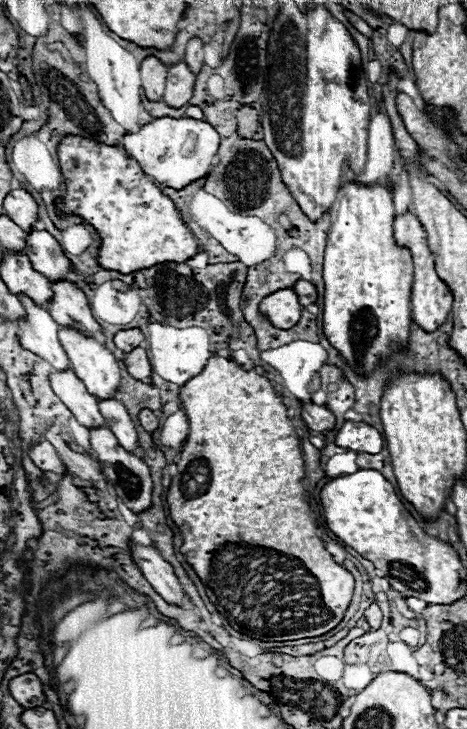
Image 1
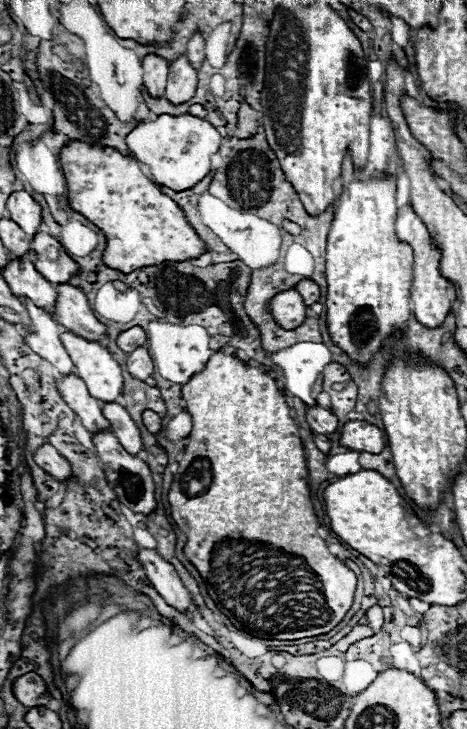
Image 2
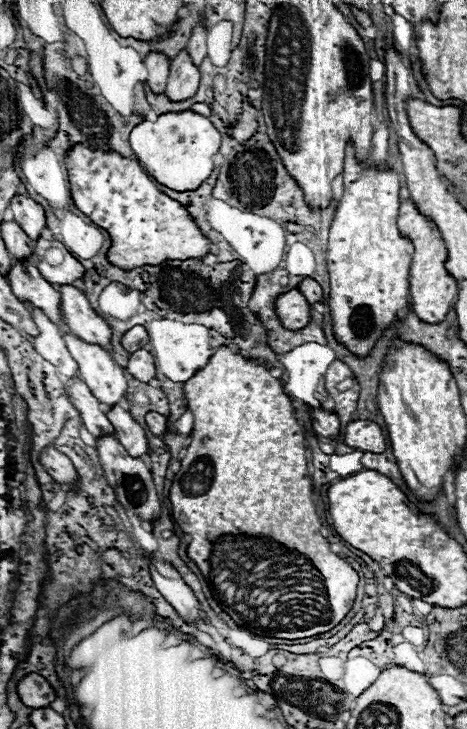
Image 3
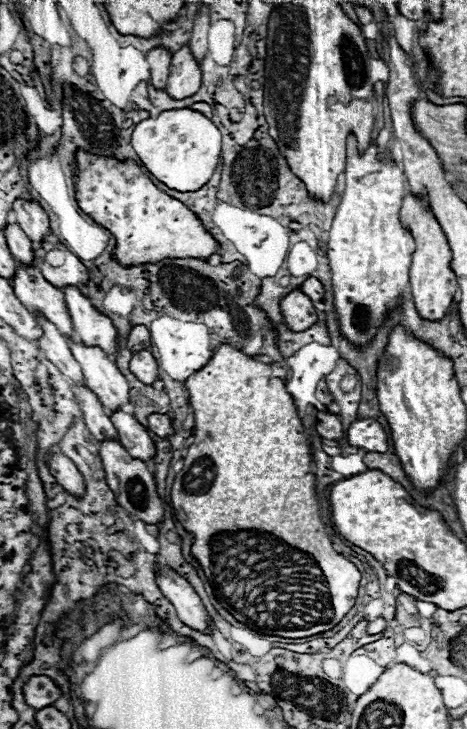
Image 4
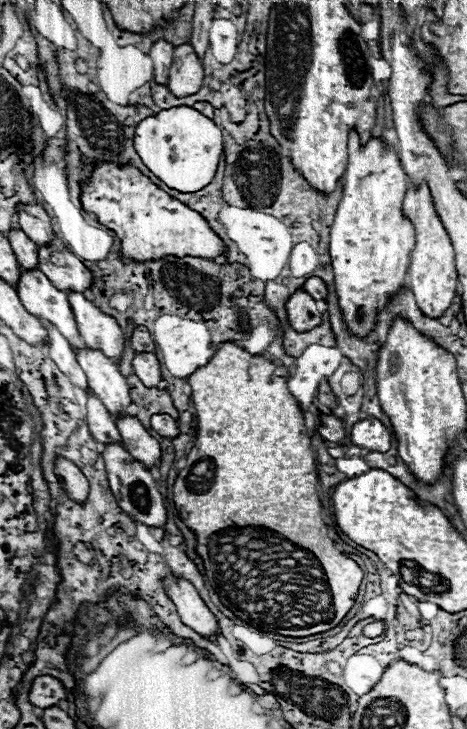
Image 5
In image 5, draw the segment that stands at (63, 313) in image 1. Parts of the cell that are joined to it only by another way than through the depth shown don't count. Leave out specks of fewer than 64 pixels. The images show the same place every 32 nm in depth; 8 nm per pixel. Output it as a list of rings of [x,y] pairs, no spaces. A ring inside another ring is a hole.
[[[68,292],[68,302],[72,306],[72,312],[76,316],[76,324],[84,342],[88,342],[90,348],[100,350],[104,356],[108,356],[118,364],[124,356],[126,336],[118,326],[116,318],[104,314],[82,294]]]

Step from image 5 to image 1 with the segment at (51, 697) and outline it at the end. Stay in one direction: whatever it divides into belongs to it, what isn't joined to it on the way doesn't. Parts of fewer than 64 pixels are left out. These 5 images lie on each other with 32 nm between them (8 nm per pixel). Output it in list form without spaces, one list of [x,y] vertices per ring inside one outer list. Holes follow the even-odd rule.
[[[32,672],[16,676],[16,678],[10,680],[10,694],[24,708],[28,708],[28,706],[42,706],[44,700],[46,700],[44,690],[42,690],[42,682]]]

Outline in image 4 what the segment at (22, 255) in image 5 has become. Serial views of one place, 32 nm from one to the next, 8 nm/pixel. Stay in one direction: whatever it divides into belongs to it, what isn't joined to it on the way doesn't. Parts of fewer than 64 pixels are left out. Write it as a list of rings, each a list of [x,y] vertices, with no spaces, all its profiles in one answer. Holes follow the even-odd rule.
[[[8,224],[8,228],[4,230],[4,238],[10,246],[12,256],[24,264],[24,266],[32,266],[34,262],[34,242],[20,230],[18,224]]]

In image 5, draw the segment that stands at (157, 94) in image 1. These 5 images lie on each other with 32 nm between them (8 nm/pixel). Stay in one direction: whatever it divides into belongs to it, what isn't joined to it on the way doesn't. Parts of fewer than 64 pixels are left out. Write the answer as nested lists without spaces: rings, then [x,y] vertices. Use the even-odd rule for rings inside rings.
[[[160,38],[150,48],[150,54],[152,54],[152,60],[154,60],[154,78],[156,78],[156,82],[166,84],[168,82],[168,70],[172,66],[174,46],[170,42],[166,42],[164,38]]]

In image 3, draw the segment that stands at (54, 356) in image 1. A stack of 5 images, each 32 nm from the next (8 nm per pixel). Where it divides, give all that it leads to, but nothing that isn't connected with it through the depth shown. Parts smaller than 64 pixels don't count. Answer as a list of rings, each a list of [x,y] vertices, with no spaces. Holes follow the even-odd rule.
[[[32,310],[32,318],[40,330],[40,336],[30,340],[36,348],[36,352],[42,354],[48,362],[52,362],[58,368],[58,372],[64,374],[66,378],[80,378],[78,364],[70,356],[58,326],[54,322],[50,322],[42,310]]]

